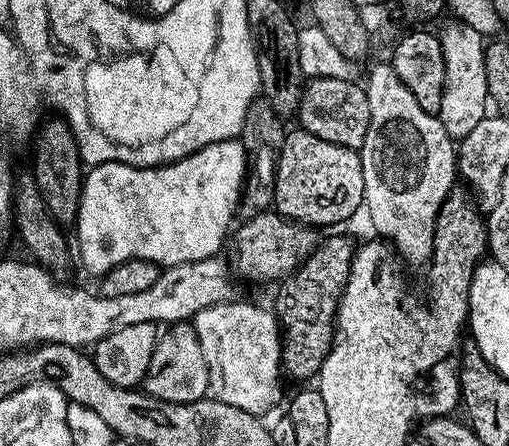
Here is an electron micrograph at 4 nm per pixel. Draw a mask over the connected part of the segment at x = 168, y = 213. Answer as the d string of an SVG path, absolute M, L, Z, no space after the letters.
M238 139L206 145L168 165L143 167L125 165L119 161L105 161L95 165L82 178L82 194L79 195L76 220L77 260L78 257L82 260L82 265L88 272L101 275L139 255L148 255L159 267L215 256L222 240L224 245L231 232L230 220L235 220L245 176L246 152Z

